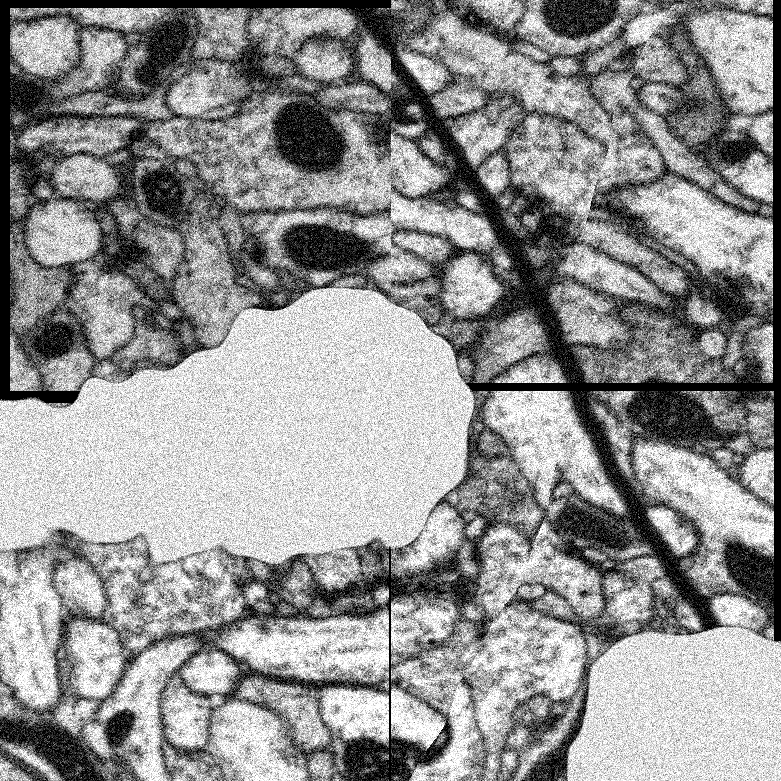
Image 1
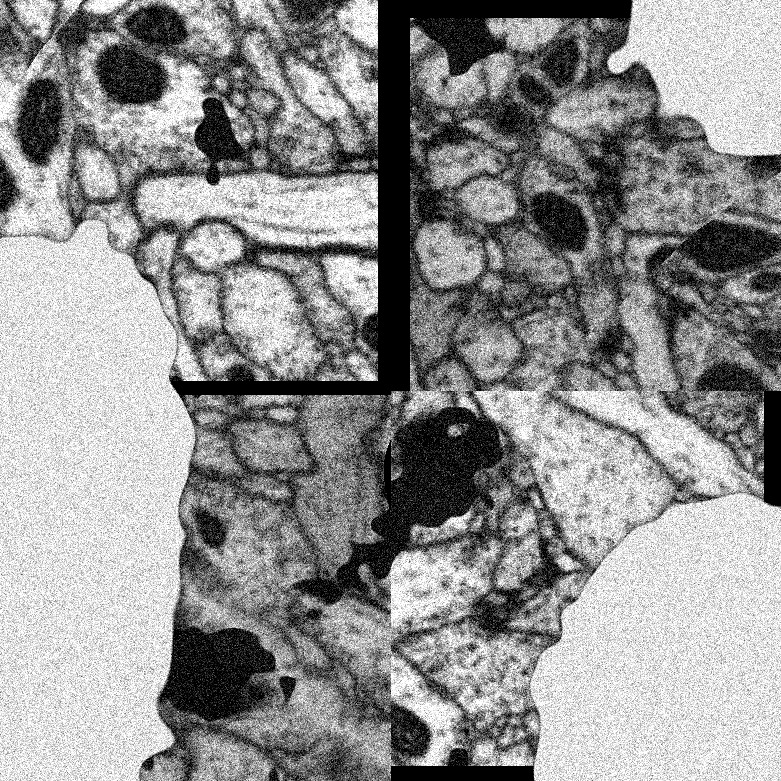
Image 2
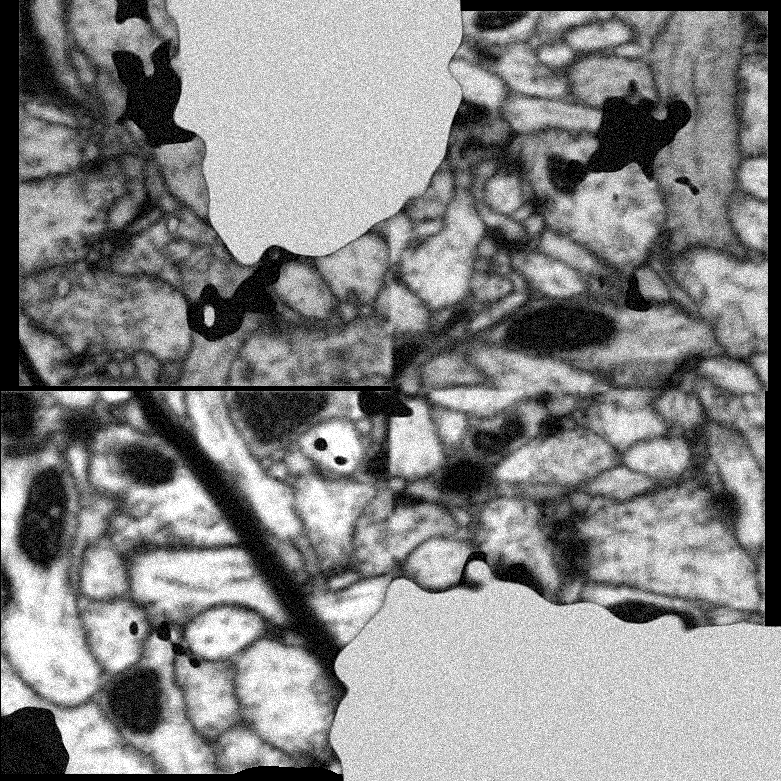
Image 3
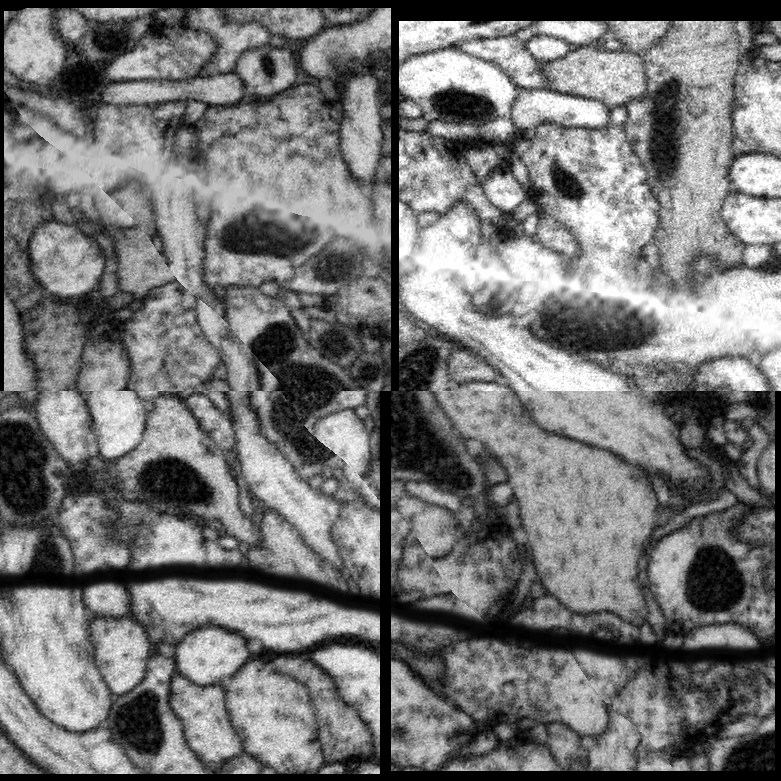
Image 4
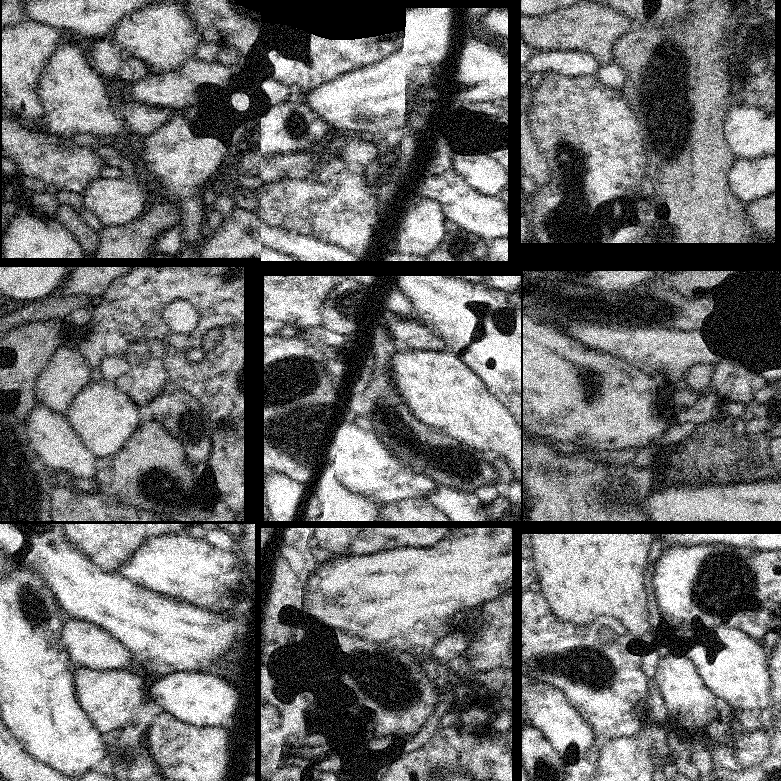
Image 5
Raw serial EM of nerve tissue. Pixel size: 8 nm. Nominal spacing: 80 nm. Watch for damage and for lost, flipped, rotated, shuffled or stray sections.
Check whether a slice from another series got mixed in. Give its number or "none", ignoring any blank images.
none

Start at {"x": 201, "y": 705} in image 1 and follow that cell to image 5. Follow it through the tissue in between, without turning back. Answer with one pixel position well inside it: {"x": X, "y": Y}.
{"x": 192, "y": 756}

